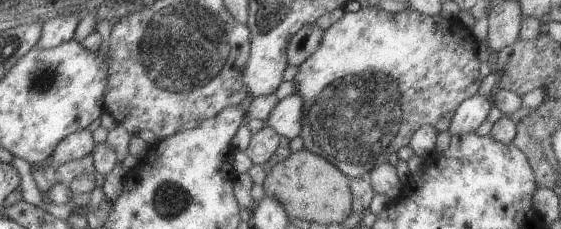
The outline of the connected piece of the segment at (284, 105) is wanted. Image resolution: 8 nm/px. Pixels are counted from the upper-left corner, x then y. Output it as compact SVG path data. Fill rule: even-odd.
M299 94L288 95L276 102L271 114L268 114L265 125L280 137L292 140L302 128L302 98Z

